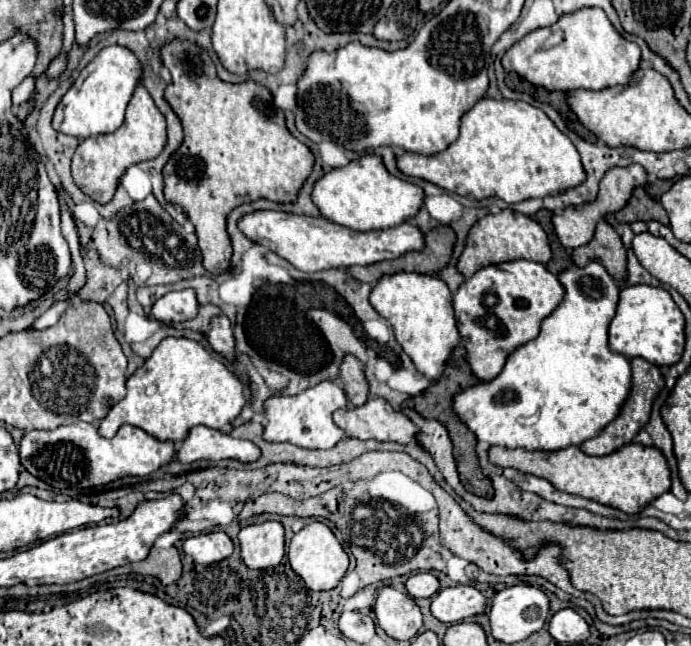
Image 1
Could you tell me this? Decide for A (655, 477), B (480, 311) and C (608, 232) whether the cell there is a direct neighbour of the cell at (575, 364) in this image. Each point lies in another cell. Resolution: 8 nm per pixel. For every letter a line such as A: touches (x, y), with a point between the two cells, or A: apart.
A: touches (534, 450)
B: touches (536, 336)
C: touches (603, 266)

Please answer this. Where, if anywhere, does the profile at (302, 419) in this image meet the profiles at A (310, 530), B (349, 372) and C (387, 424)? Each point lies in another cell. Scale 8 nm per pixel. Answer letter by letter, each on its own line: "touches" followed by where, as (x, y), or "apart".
A: apart
B: touches (345, 392)
C: touches (337, 424)

